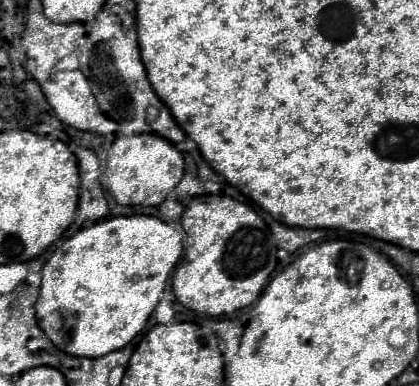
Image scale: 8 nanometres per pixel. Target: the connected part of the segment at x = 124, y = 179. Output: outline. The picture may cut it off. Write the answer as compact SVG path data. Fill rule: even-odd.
M116 132L116 141L108 153L106 189L120 205L160 205L170 191L180 183L184 173L184 159L178 149L160 135L122 135Z

